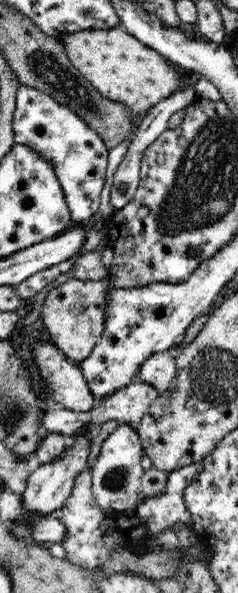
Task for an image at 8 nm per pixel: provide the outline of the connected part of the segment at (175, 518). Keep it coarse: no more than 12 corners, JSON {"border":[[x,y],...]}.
{"border":[[204,462],[168,474],[166,491],[104,511],[79,474],[53,516],[65,559],[87,570],[173,524],[192,528],[184,494]]}

